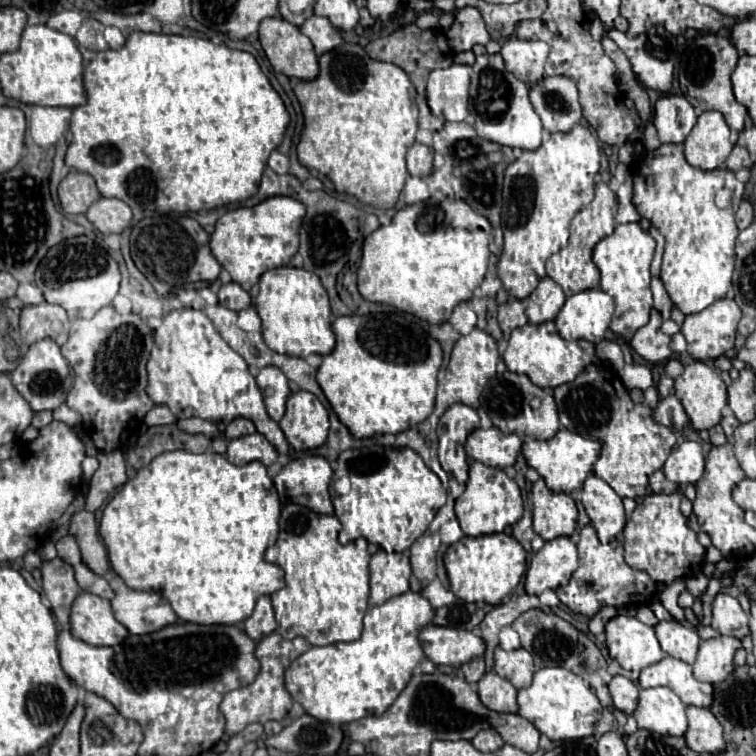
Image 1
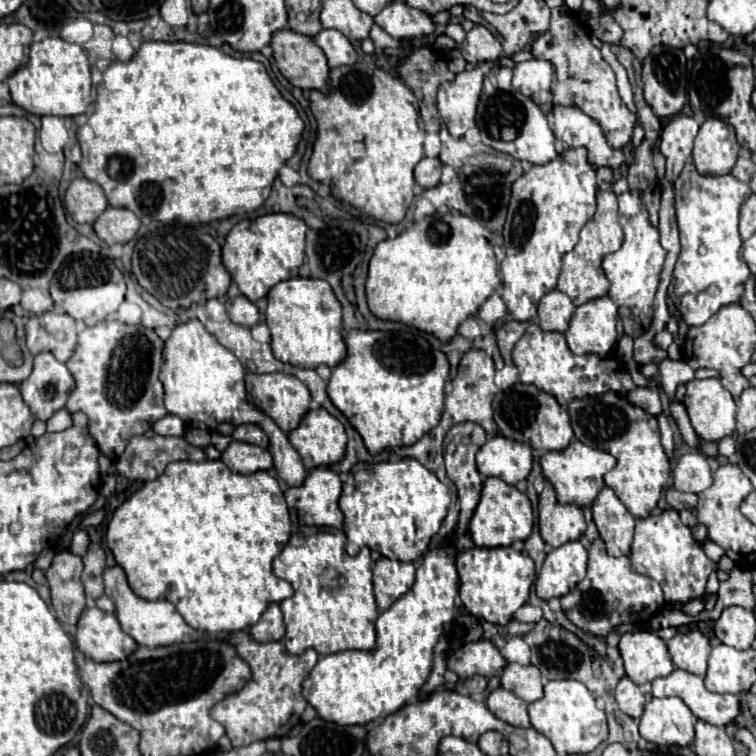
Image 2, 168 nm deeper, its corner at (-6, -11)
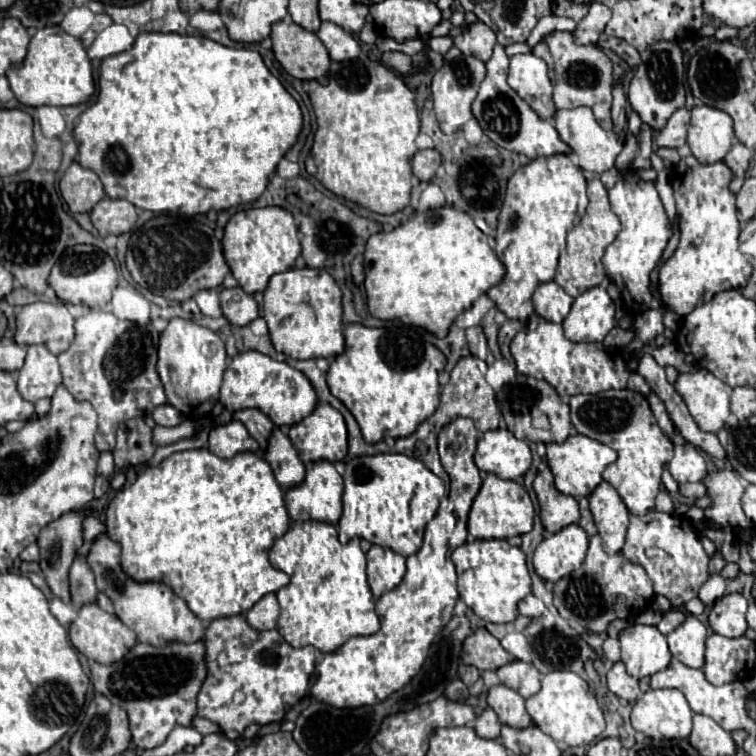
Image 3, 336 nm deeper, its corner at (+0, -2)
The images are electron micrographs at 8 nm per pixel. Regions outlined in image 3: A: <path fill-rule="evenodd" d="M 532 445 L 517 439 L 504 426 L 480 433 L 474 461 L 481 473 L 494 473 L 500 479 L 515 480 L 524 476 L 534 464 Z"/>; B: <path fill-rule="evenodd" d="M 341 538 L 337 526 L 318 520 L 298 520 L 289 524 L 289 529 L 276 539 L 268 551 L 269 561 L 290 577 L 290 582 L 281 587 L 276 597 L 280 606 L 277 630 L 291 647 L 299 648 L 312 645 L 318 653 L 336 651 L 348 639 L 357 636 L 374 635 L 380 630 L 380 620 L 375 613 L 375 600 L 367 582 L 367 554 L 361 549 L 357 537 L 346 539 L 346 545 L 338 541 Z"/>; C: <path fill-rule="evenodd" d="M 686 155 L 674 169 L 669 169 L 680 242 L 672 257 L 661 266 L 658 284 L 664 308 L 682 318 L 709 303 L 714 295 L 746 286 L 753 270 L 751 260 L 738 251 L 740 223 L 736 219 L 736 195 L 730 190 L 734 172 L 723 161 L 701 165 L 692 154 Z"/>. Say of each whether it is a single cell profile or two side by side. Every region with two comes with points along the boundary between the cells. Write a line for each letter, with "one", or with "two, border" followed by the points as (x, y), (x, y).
A: one
B: one
C: one

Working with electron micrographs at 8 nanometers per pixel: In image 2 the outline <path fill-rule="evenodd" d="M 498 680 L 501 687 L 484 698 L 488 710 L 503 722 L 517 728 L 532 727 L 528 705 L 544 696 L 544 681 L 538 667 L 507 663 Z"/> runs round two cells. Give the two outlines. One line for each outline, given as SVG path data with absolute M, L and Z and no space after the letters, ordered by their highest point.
M507 663L498 680L505 690L514 692L516 696L531 703L540 700L543 694L543 677L534 665L522 666L518 663Z
M499 687L484 698L484 701L488 710L503 722L517 728L532 727L528 714L529 703L524 702L514 692Z

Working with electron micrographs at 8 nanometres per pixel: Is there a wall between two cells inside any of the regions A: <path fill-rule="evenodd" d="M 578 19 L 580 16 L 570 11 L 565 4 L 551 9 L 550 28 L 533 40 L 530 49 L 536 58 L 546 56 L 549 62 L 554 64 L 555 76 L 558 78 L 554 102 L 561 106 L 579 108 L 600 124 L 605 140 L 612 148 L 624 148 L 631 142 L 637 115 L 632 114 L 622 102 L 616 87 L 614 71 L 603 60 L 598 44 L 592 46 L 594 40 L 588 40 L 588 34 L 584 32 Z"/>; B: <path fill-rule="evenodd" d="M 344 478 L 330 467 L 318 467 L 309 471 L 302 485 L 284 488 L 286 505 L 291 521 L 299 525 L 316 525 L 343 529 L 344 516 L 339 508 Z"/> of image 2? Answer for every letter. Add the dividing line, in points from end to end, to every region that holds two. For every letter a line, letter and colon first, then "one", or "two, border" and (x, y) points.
A: one
B: one

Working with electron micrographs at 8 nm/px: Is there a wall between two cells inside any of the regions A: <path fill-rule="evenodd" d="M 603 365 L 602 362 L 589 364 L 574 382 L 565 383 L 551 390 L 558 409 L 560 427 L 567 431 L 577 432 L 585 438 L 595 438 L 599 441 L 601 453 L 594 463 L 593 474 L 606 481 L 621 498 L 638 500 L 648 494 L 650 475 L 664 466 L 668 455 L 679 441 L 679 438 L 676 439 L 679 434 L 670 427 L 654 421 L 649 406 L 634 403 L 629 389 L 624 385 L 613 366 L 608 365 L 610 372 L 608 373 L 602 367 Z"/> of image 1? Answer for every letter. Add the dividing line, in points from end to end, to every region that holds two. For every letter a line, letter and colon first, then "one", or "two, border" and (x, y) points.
A: one

